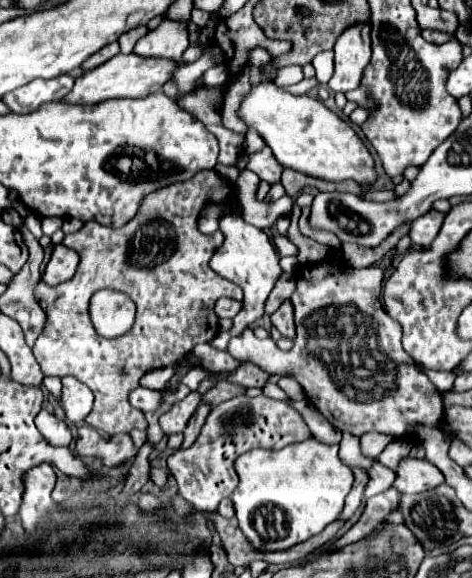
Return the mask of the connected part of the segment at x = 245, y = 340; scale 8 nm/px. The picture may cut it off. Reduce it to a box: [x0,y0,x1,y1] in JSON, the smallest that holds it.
[228,260,444,438]

